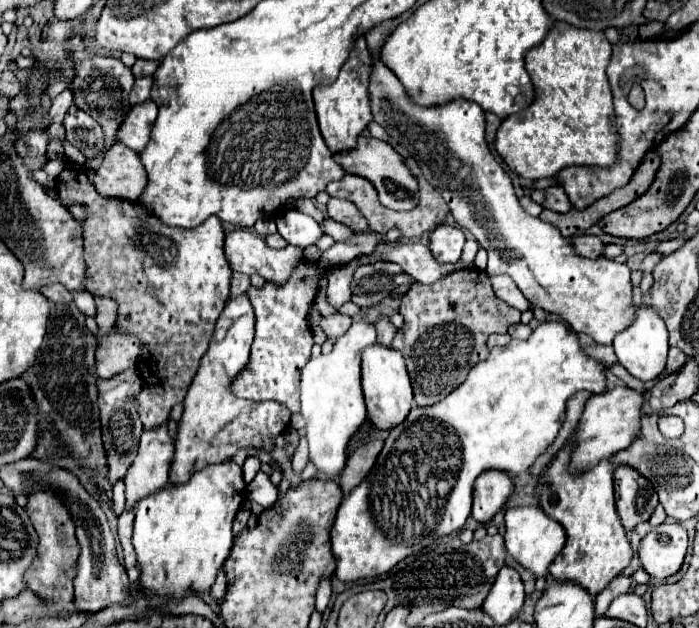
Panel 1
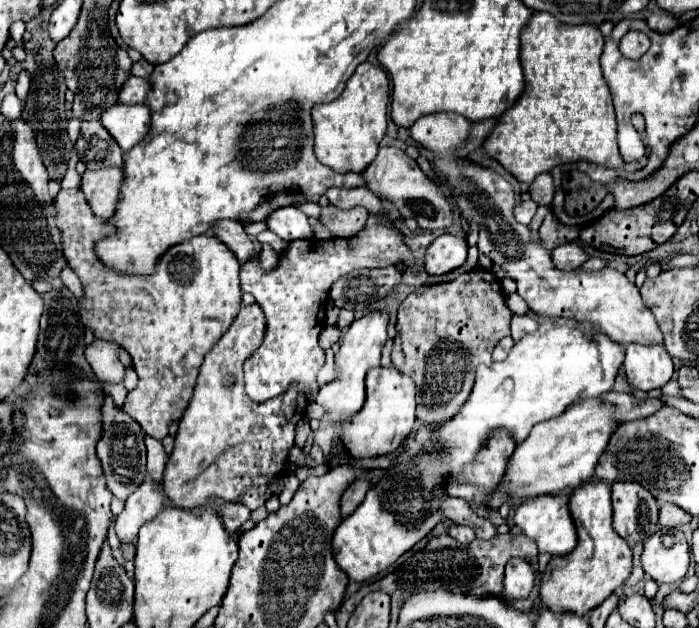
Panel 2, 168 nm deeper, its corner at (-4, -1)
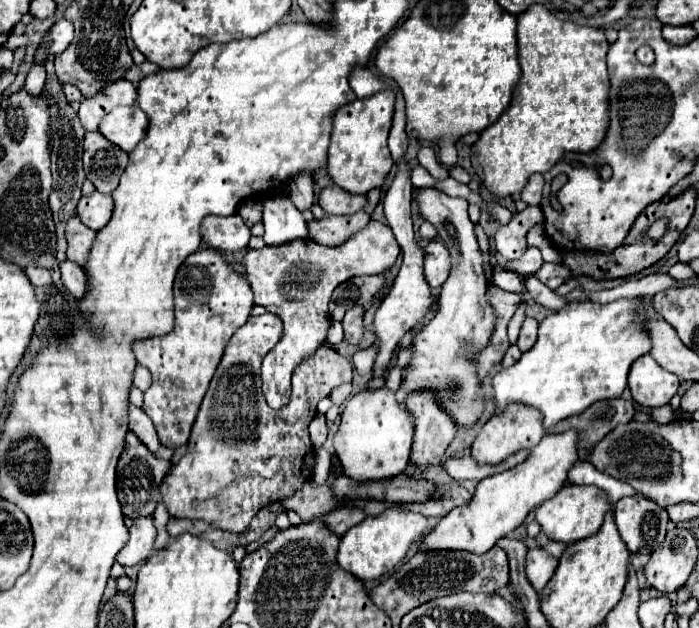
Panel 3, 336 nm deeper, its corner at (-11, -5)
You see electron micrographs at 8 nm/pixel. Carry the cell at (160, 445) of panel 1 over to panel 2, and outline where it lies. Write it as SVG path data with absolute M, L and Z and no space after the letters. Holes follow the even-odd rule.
M146 478L134 494L130 494L130 498L126 500L126 508L114 520L114 530L122 544L136 542L140 526L162 510L164 498L166 496L162 494L162 490L154 490L154 484L150 478Z

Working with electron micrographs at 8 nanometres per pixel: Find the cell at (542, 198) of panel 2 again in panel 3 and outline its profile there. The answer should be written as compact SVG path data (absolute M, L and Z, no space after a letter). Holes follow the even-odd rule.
M535 174L529 178L529 184L523 188L521 192L521 200L531 204L531 206L541 206L541 200L543 200L543 186L545 186L545 180L541 174Z

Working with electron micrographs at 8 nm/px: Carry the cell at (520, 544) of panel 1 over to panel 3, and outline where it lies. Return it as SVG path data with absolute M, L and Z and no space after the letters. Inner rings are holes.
M563 486L563 490L559 490L559 494L555 494L555 498L543 502L539 508L535 508L535 520L541 526L541 532L555 542L563 542L563 544L573 544L579 542L587 536L593 536L603 522L605 512L611 510L611 504L607 500L607 494L601 492L595 486Z

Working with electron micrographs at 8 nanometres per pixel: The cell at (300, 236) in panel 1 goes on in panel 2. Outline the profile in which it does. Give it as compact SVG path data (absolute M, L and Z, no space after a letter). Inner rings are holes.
M284 206L284 208L274 210L266 218L266 226L270 232L278 234L286 242L314 236L308 218L296 206Z

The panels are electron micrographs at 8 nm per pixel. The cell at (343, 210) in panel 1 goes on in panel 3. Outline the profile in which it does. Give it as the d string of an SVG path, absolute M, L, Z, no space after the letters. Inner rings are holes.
M367 212L351 214L351 216L325 216L321 220L309 222L309 238L317 244L339 246L349 240L355 232L365 228L371 222Z

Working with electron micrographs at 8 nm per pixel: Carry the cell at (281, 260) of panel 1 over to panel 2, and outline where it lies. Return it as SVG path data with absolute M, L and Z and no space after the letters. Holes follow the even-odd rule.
M216 222L216 226L212 226L212 228L214 228L216 238L234 252L234 256L238 258L240 264L256 258L252 238L244 232L242 222Z

